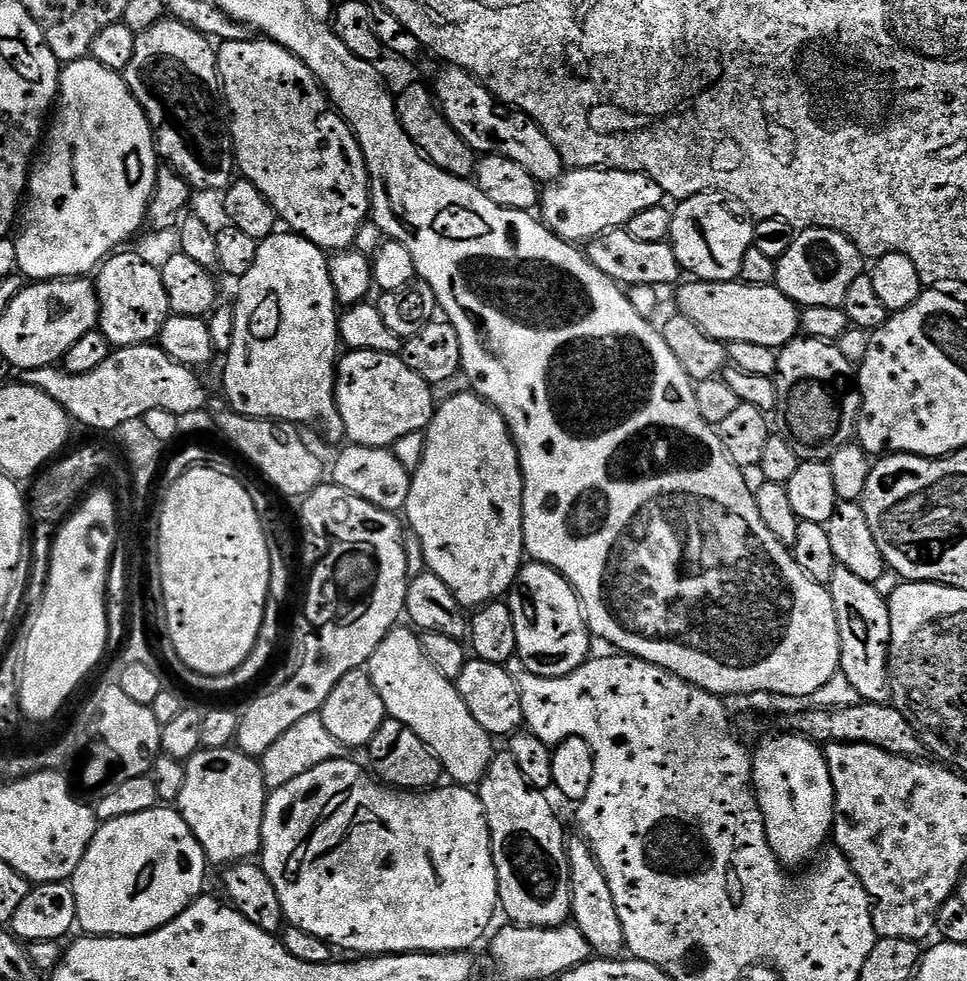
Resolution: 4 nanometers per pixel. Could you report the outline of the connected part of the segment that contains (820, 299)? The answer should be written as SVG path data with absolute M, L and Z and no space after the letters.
M805 228L796 241L776 261L775 287L797 304L810 306L841 307L846 298L846 290L865 271L866 260L861 256L858 246L850 238L829 228Z

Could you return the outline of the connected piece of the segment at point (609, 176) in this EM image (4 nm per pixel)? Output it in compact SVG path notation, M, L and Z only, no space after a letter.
M574 168L543 189L538 212L555 236L569 242L587 242L610 228L625 227L634 214L642 214L642 210L664 204L665 200L662 186L641 172L622 172L619 168Z

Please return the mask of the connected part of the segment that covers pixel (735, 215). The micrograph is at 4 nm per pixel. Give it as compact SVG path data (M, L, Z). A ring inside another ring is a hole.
M703 192L679 201L672 212L672 235L670 243L685 273L693 272L696 280L707 280L714 284L726 284L735 281L742 270L742 258L746 250L754 246L754 224L751 219L725 192Z

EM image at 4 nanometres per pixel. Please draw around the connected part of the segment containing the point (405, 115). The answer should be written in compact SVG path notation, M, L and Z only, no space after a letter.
M408 84L400 93L395 93L394 99L396 116L400 120L402 130L415 142L421 153L427 156L431 164L438 166L443 172L449 172L451 176L468 178L475 173L477 153L456 133L454 126L450 126L448 119L437 111L438 105L429 89L427 92L420 84Z

